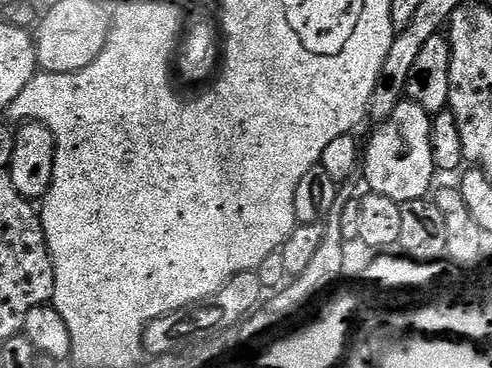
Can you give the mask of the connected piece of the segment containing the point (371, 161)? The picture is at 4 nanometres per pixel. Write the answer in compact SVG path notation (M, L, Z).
M408 98L398 102L386 114L370 134L369 145L366 143L363 148L363 176L365 172L368 191L383 194L383 198L391 198L399 205L423 200L430 195L435 175L432 126L430 112Z

